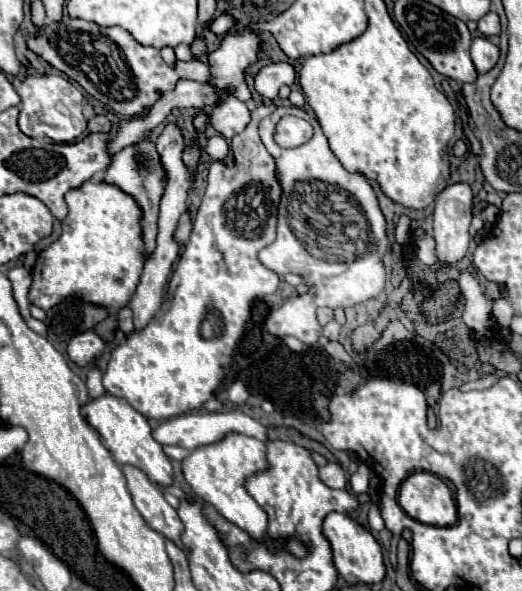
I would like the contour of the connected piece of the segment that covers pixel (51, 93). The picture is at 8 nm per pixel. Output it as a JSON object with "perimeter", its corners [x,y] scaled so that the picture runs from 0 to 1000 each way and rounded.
{"perimeter":[[[65,125],[54,129],[38,146],[34,146],[34,162],[38,162],[38,193],[34,193],[34,217],[57,230],[57,234],[96,234],[100,240],[111,244],[134,244],[146,234],[153,234],[165,220],[165,200],[157,196],[157,162],[134,142],[130,135],[115,129],[84,129],[84,125]]]}

